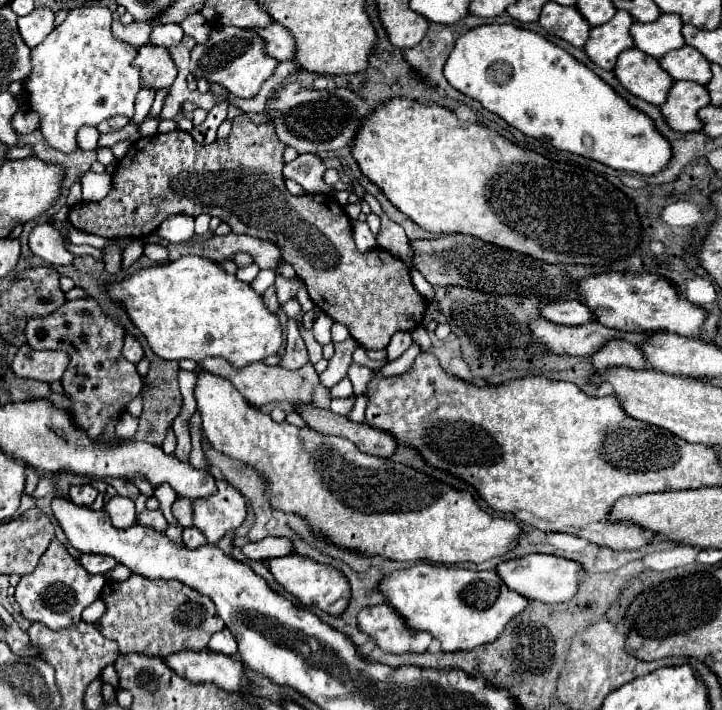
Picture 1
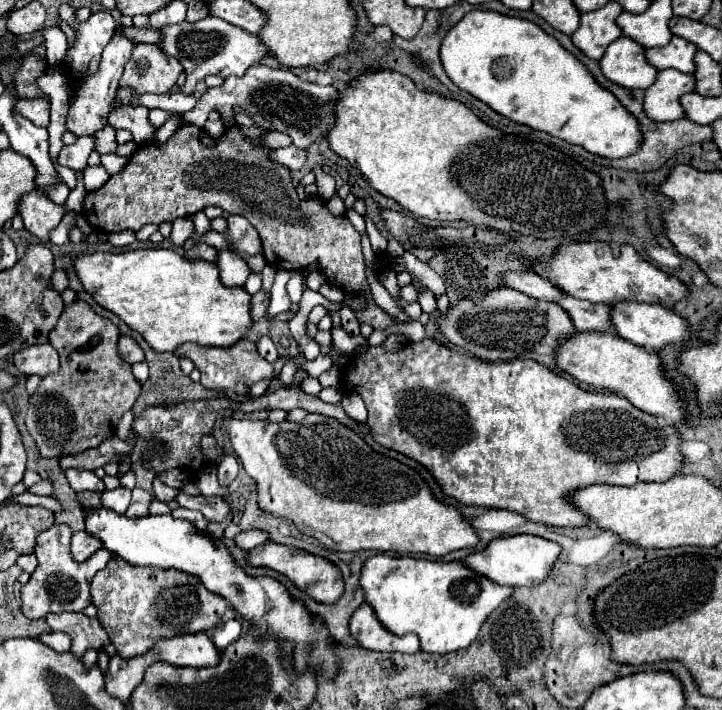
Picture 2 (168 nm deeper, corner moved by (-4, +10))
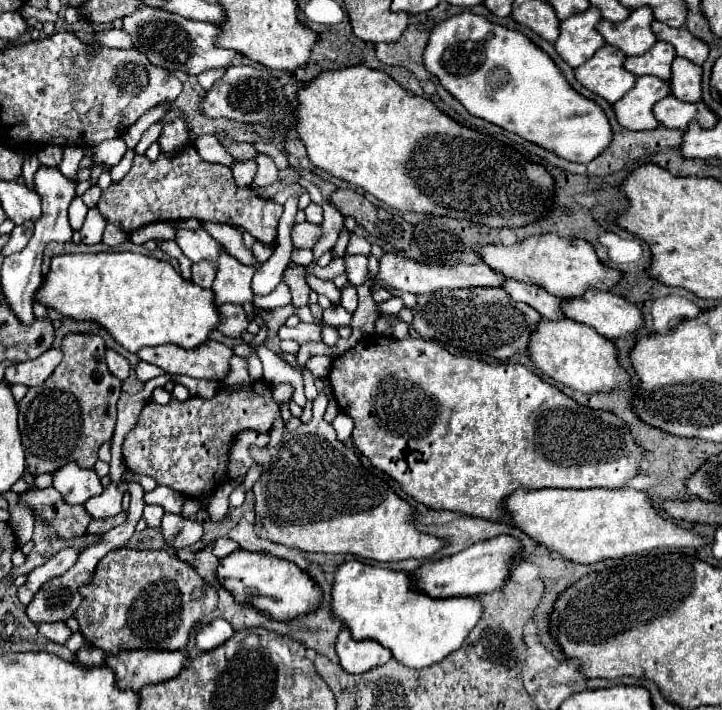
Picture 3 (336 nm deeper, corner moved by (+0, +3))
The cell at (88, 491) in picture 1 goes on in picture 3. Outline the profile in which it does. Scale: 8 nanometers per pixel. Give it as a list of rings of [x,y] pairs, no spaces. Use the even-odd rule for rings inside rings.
[[[70,462],[54,472],[54,488],[68,504],[86,504],[86,500],[104,492],[96,472],[80,468],[76,462]]]

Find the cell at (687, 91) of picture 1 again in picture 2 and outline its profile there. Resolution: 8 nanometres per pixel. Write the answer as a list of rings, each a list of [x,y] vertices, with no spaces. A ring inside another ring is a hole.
[[[676,69],[658,71],[656,81],[644,91],[644,113],[652,121],[676,121],[684,117],[684,109],[678,101],[680,95],[692,91],[692,75],[680,73]]]

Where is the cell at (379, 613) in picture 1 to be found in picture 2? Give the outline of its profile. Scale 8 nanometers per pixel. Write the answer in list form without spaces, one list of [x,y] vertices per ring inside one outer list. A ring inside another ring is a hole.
[[[360,605],[350,617],[350,635],[358,641],[358,645],[366,651],[382,651],[382,653],[416,653],[420,649],[420,641],[416,635],[392,637],[368,605]]]

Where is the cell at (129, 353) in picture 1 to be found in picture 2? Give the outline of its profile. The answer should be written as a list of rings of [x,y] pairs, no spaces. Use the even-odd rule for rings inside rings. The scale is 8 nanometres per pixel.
[[[120,337],[118,339],[118,353],[130,365],[144,361],[144,353],[142,353],[140,345],[134,339],[130,339],[130,337]]]

